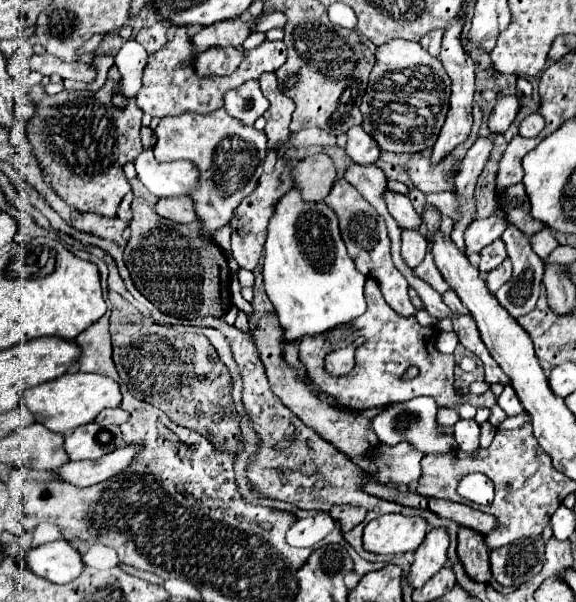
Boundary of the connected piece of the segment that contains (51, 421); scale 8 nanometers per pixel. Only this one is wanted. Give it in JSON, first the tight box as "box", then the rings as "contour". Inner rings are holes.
{"box":[21,372,121,434],"contour":[[[75,372],[75,374],[63,374],[51,382],[39,384],[29,388],[23,394],[21,402],[29,412],[35,414],[37,422],[45,424],[53,432],[69,434],[77,426],[93,422],[99,412],[107,408],[115,408],[121,404],[121,388],[115,380],[101,376],[101,374],[87,374],[87,372]]]}

